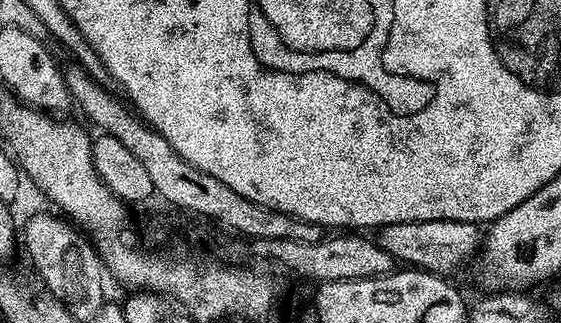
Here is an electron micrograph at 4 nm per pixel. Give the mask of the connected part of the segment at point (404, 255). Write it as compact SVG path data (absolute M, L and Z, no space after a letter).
M426 220L425 222L403 222L381 226L378 230L380 247L390 252L397 263L408 268L429 270L431 274L453 276L468 261L477 257L482 246L482 230L477 223L458 220Z

